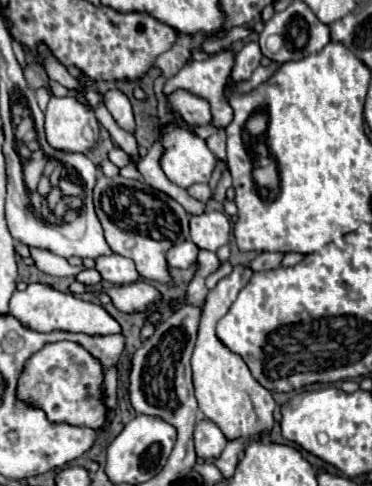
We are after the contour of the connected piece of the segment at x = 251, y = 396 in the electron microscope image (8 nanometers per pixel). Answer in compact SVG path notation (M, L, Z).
M234 266L232 274L222 278L216 284L216 288L208 292L204 310L202 310L200 328L198 328L196 348L194 348L192 362L190 362L198 408L206 420L216 424L224 432L228 442L236 440L236 438L252 440L254 436L258 436L258 440L266 442L270 438L270 432L274 426L272 412L276 408L276 402L274 402L272 394L252 378L244 360L238 354L230 352L216 336L218 320L226 314L226 310L230 310L240 288L244 288L250 278L252 278L252 270L248 266Z

